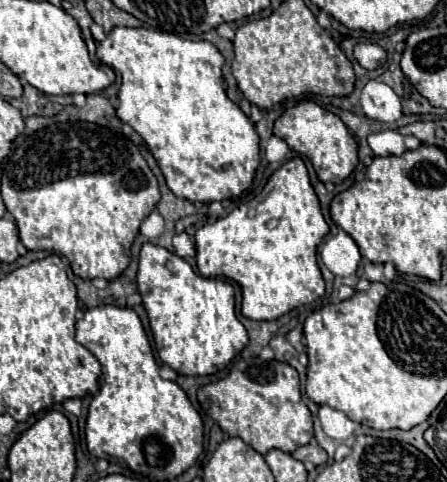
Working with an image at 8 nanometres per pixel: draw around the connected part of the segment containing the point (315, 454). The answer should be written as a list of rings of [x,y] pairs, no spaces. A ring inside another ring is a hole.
[[[312,441],[312,443],[308,443],[308,445],[304,445],[304,447],[298,447],[294,453],[292,453],[292,457],[296,457],[298,461],[302,461],[302,463],[306,463],[306,461],[310,461],[310,463],[314,463],[314,465],[324,465],[326,463],[326,451],[316,443],[316,441]]]

